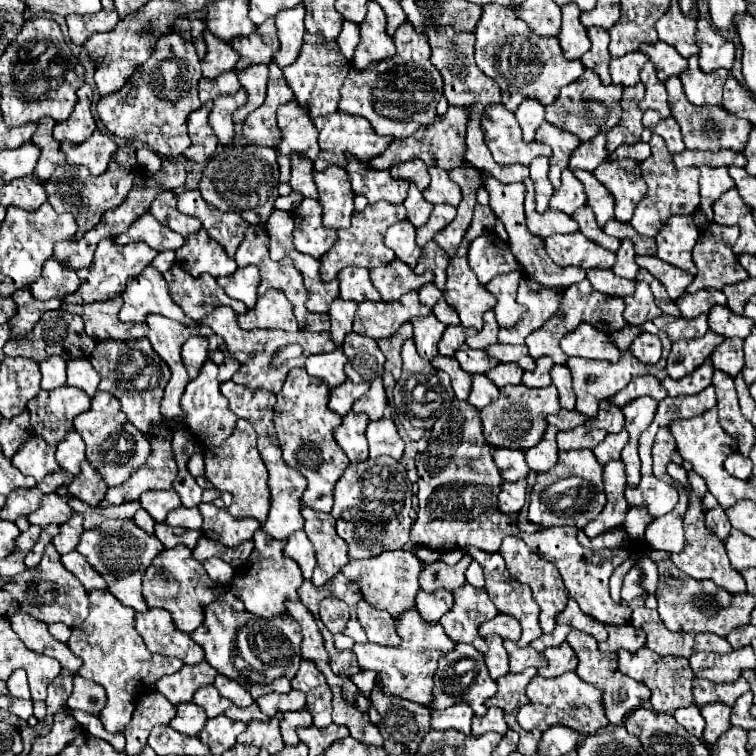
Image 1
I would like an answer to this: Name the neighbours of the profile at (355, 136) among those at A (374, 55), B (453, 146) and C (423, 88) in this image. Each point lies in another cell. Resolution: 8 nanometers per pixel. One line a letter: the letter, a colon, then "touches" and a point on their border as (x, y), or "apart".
A: apart
B: touches (382, 151)
C: touches (368, 122)

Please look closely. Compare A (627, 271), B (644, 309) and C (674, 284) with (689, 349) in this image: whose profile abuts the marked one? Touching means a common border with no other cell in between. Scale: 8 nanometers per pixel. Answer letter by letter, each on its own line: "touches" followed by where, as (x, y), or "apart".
A: apart
B: apart
C: apart

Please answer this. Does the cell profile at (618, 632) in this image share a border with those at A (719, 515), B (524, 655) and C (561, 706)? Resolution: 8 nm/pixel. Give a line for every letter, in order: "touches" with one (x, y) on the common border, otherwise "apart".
A: apart
B: apart
C: apart

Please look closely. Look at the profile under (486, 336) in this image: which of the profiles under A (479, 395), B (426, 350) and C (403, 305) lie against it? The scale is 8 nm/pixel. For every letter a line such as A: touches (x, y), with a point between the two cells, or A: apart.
A: apart
B: apart
C: apart

